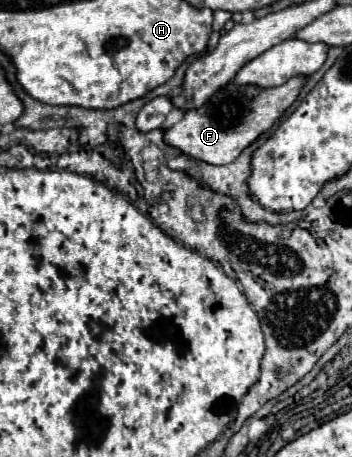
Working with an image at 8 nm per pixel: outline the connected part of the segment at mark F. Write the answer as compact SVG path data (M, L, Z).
M294 76L286 84L276 88L260 88L254 84L238 86L236 82L228 82L204 106L188 110L176 126L168 128L164 132L164 142L180 148L186 156L208 164L234 162L244 148L256 142L282 118L282 114L298 98L304 84L304 76Z

